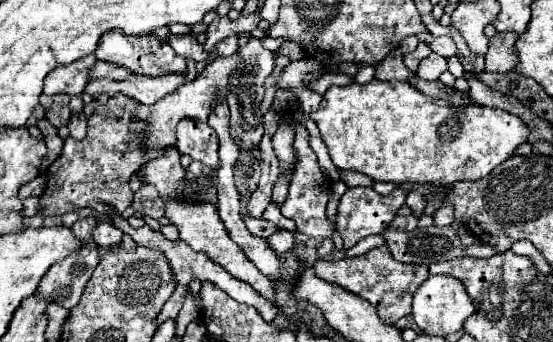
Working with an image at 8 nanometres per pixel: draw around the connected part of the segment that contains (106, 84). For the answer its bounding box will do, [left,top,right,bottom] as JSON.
[84,59,197,103]

